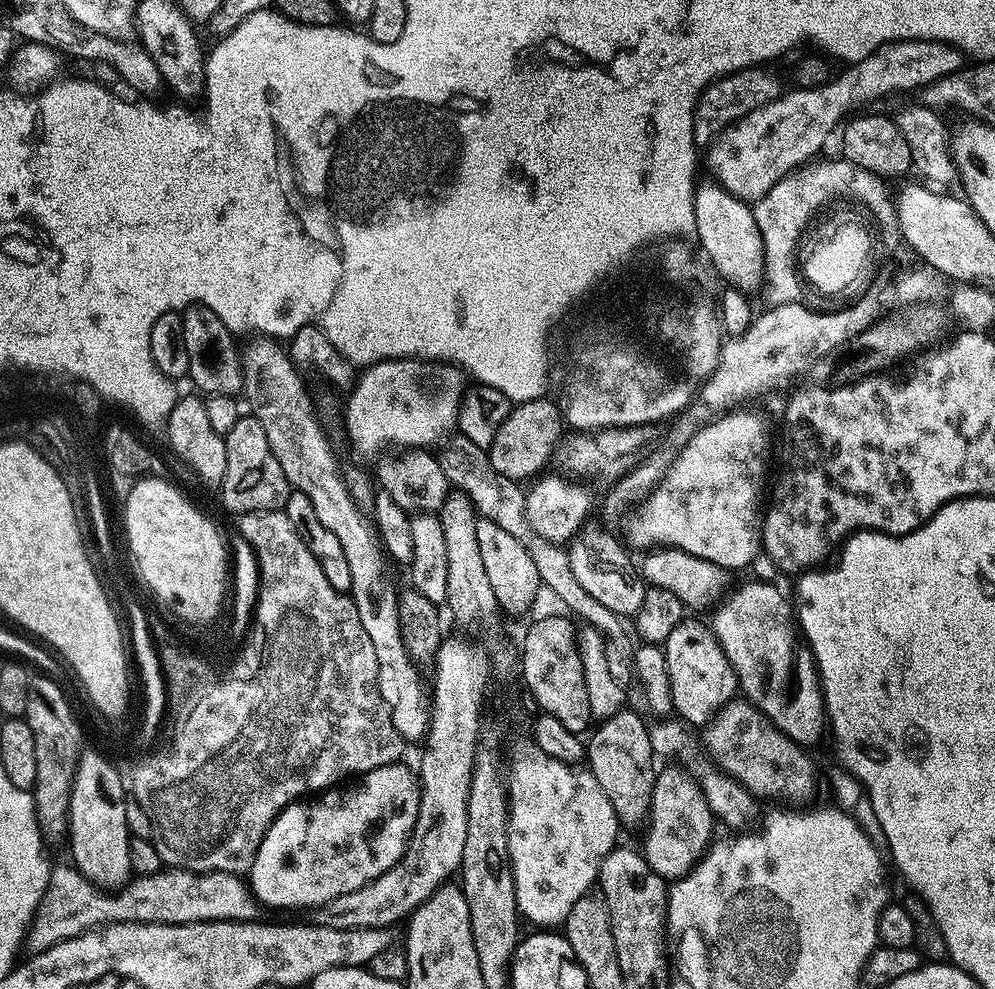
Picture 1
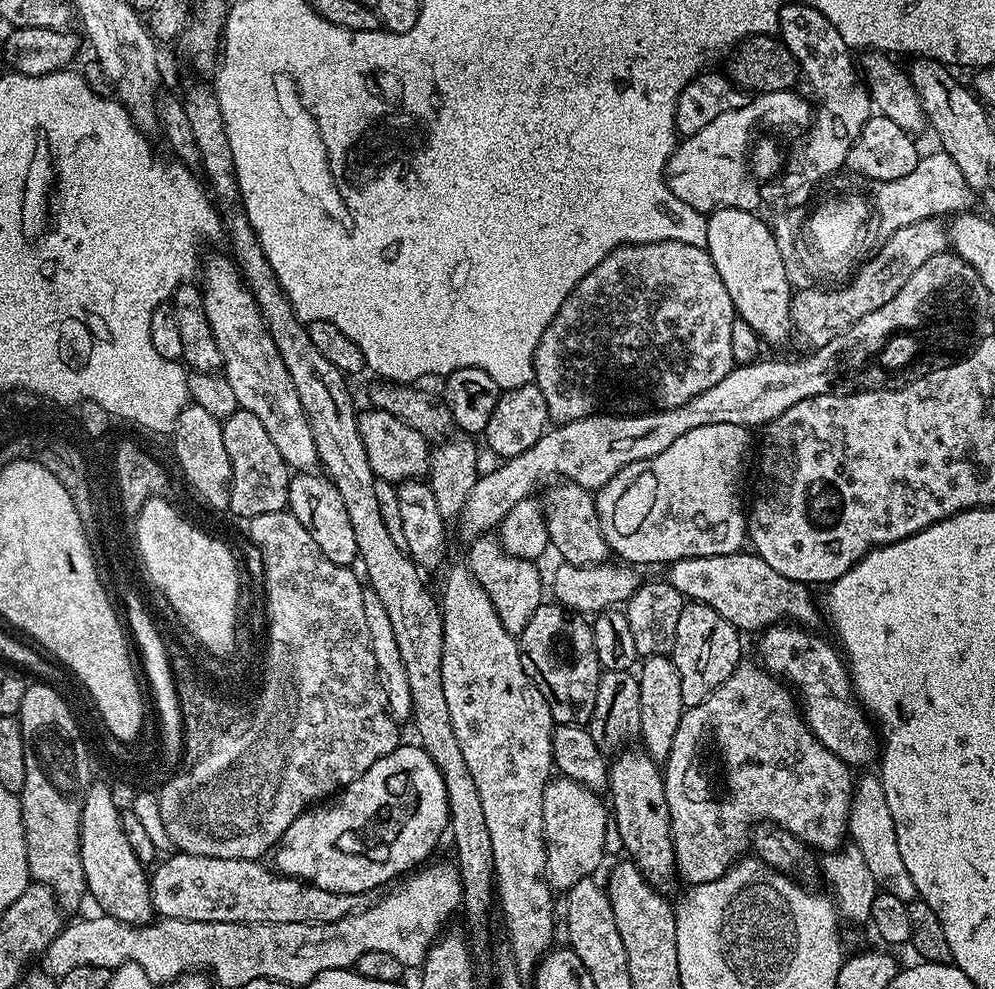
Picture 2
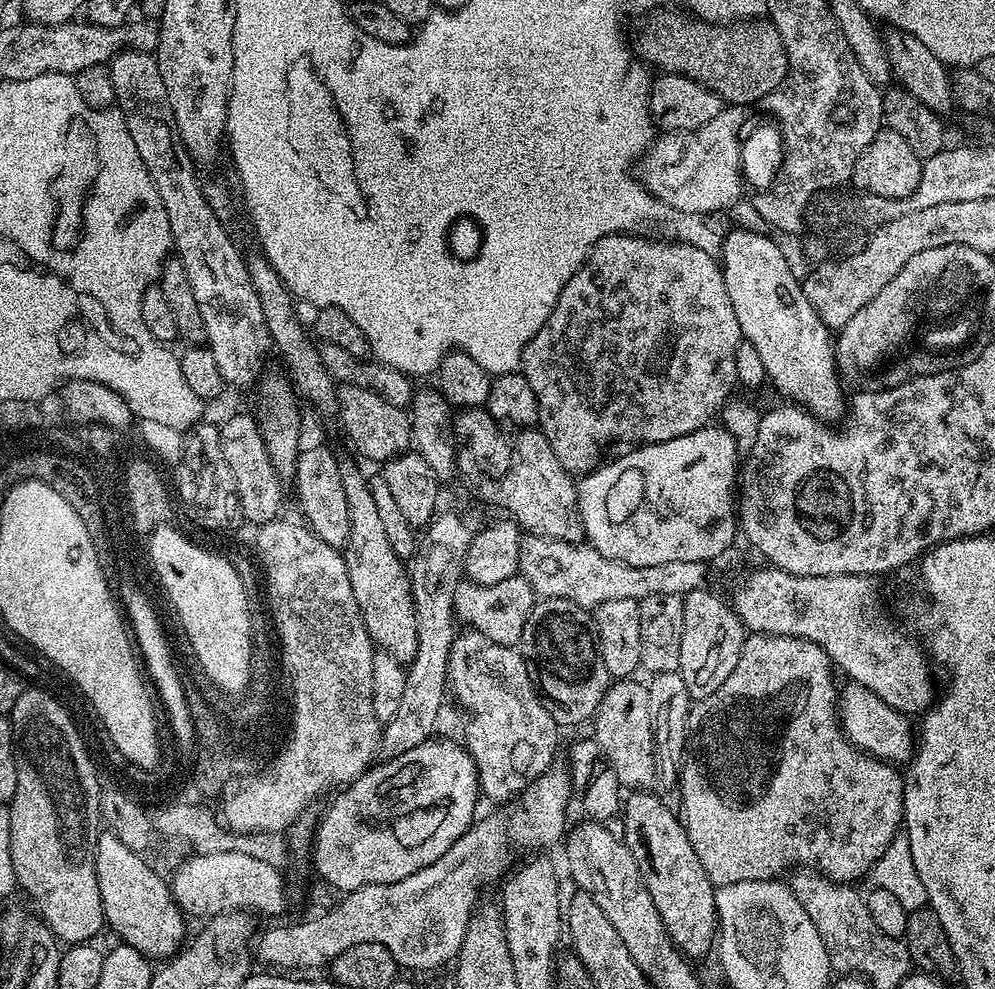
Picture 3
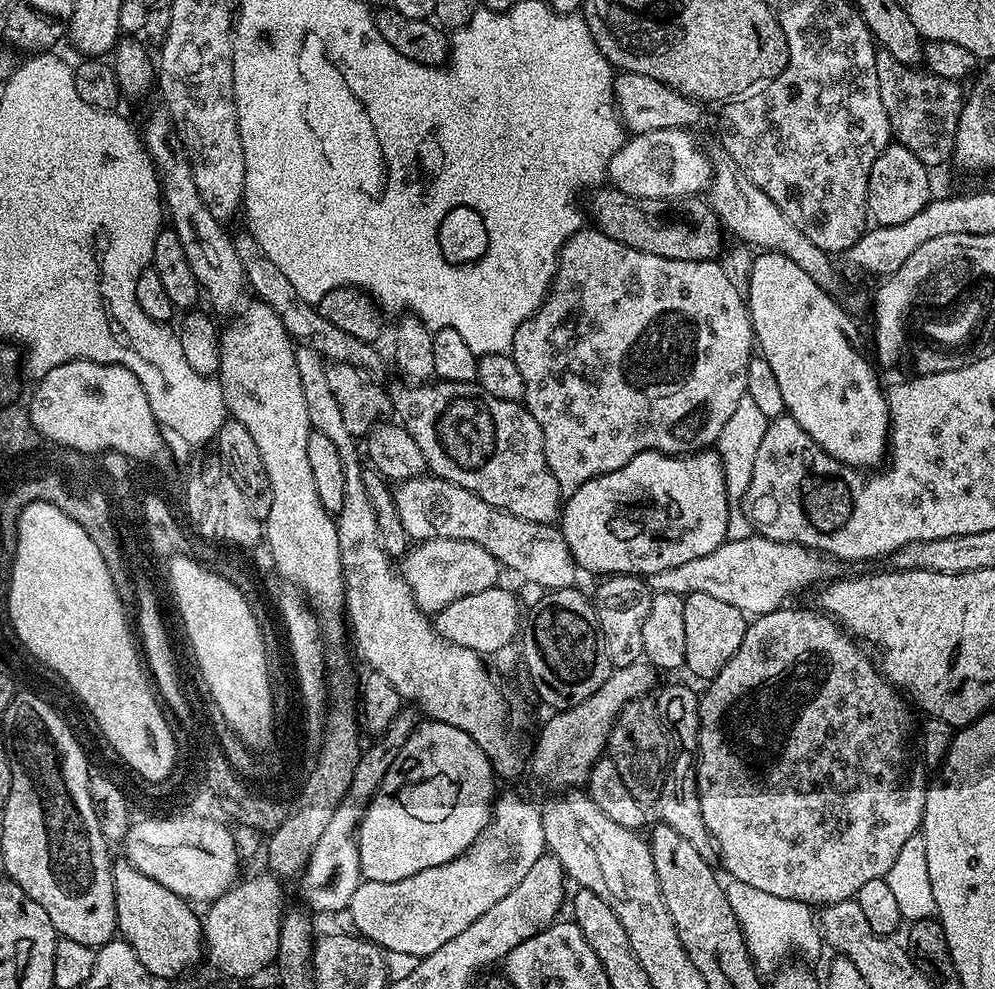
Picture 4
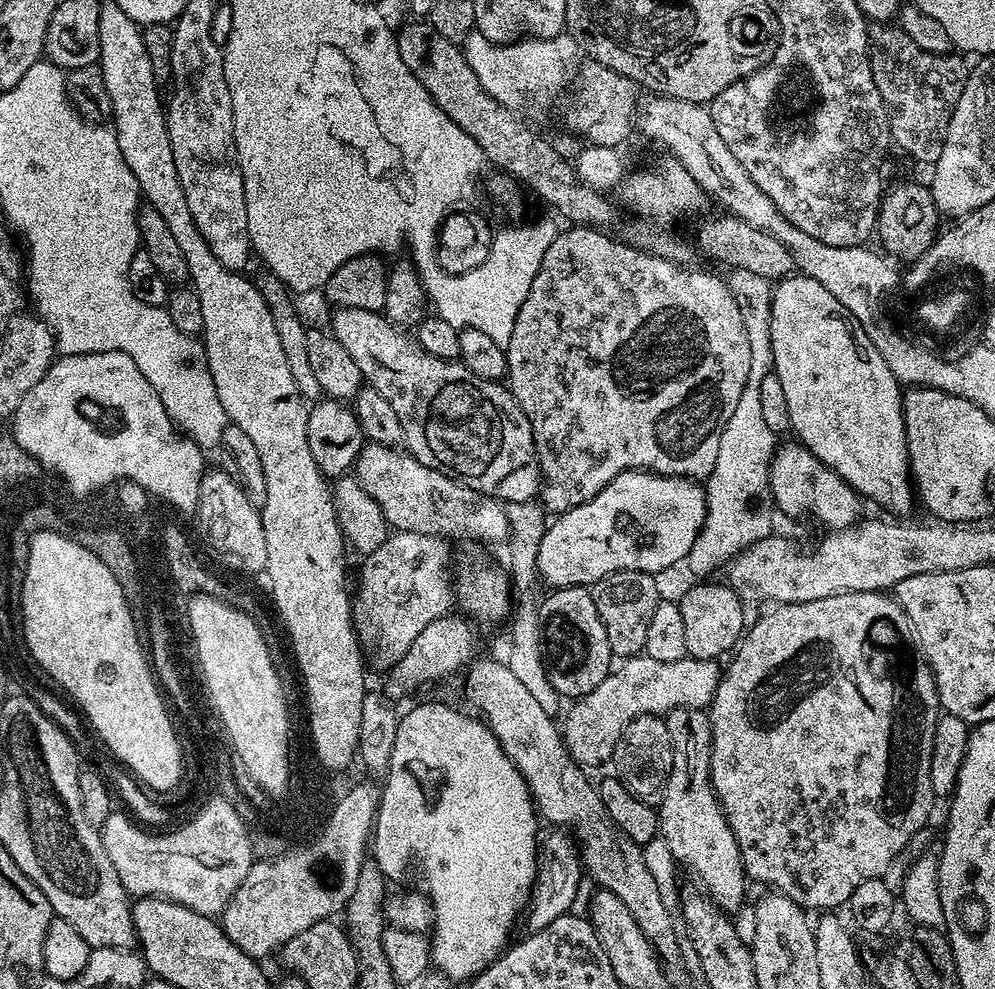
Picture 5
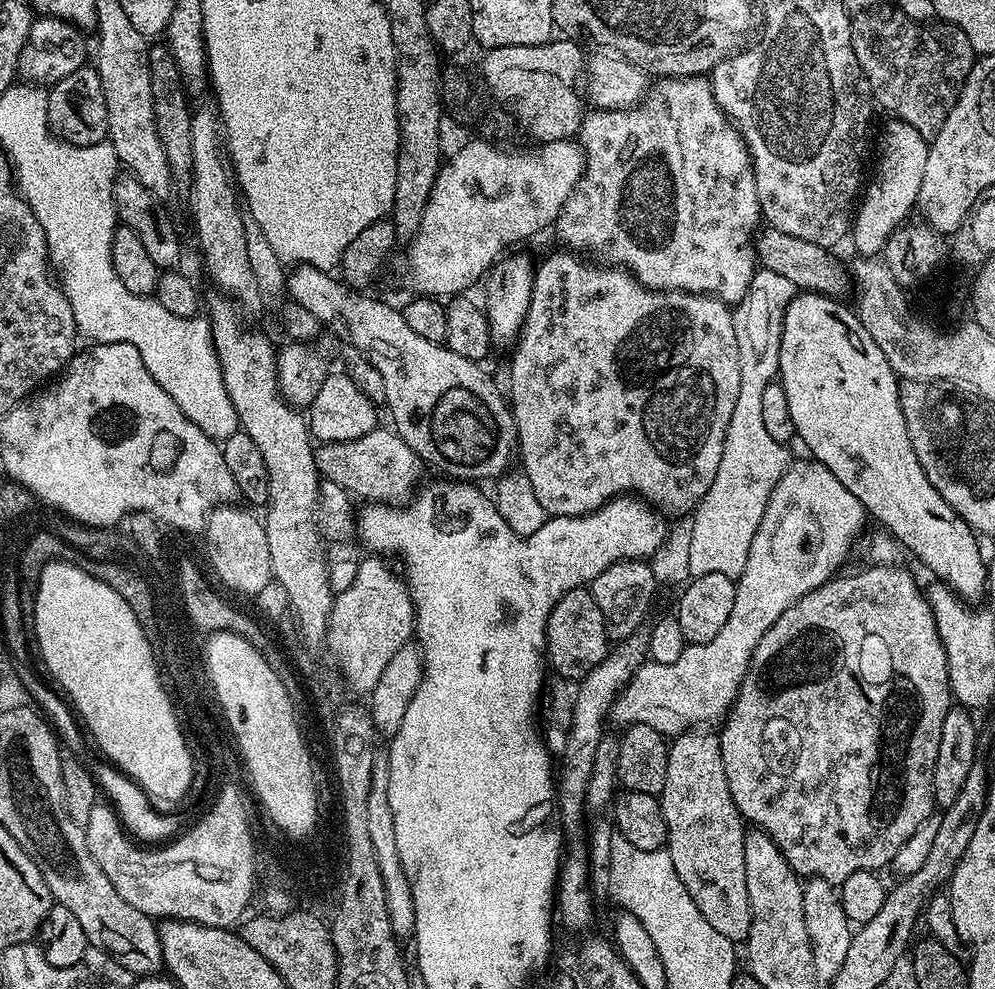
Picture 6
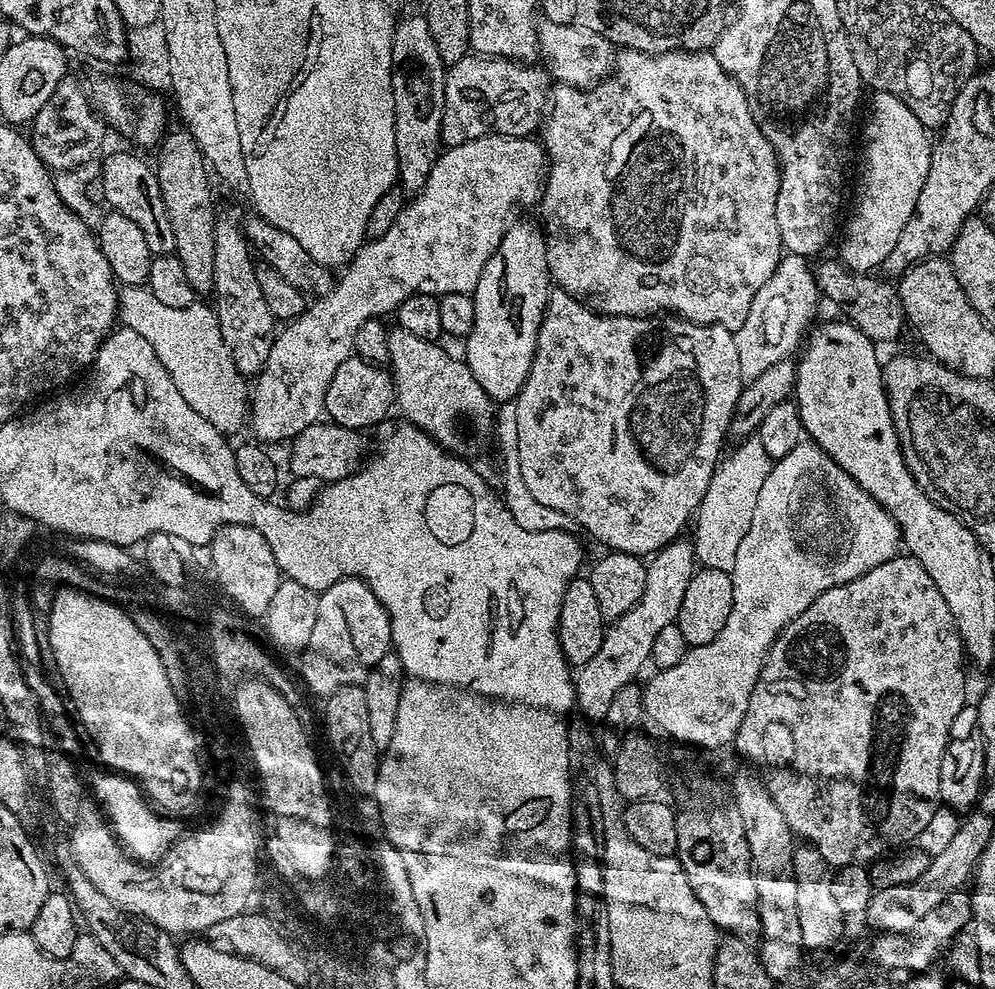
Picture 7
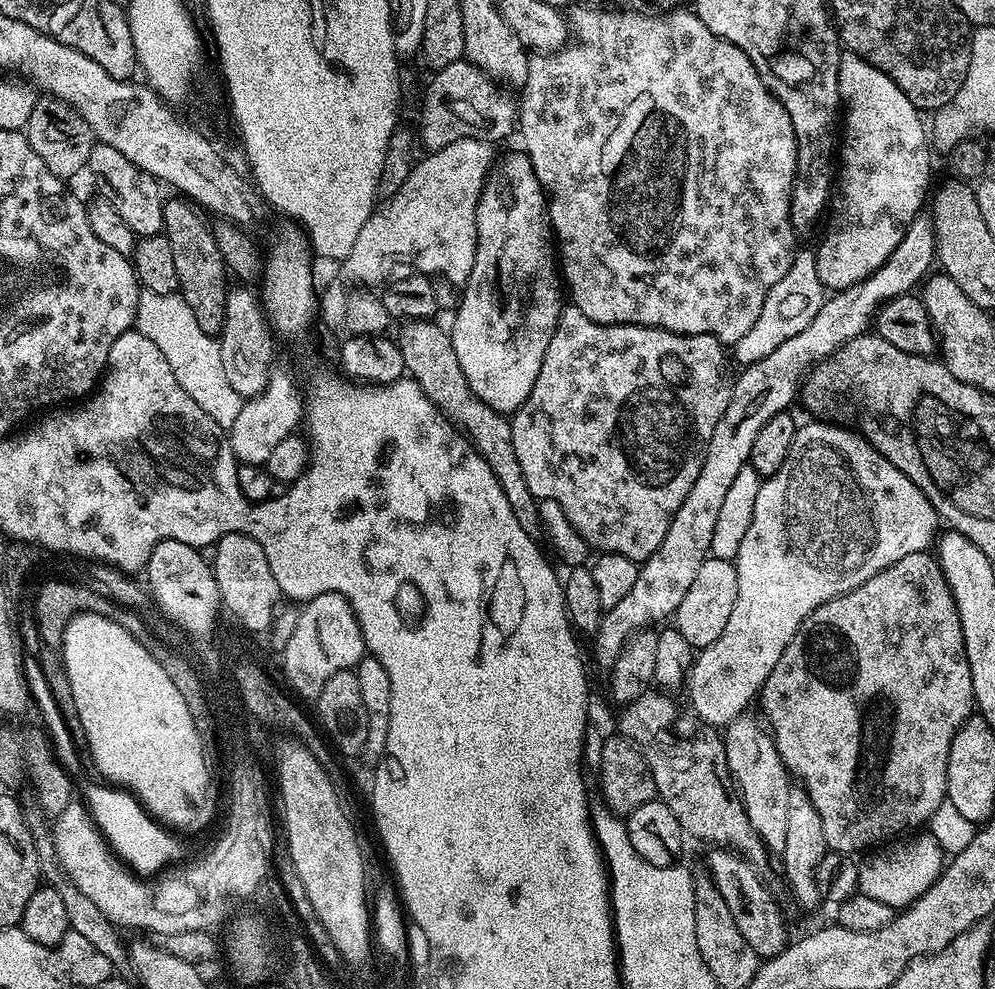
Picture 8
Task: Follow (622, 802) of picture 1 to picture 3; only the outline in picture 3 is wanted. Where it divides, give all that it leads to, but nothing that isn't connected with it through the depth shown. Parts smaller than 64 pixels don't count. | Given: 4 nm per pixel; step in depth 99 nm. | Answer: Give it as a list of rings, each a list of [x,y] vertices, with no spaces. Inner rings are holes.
[[[636,790],[632,796],[623,801],[622,821],[624,844],[634,854],[640,873],[643,874],[647,890],[654,906],[658,906],[658,914],[664,923],[664,931],[672,943],[684,953],[685,957],[704,956],[713,951],[714,941],[718,935],[716,922],[716,889],[717,885],[706,878],[706,870],[702,870],[702,862],[698,862],[698,854],[694,854],[694,846],[690,846],[690,838],[684,829],[684,821],[673,809],[667,808],[659,795],[652,790]]]

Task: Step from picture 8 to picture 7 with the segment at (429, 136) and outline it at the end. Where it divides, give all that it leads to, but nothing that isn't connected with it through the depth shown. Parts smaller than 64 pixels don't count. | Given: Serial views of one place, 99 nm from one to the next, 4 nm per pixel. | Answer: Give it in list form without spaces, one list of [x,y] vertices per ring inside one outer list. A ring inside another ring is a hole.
[[[469,54],[458,62],[447,65],[444,73],[444,113],[442,114],[441,145],[453,148],[462,142],[483,136],[531,137],[541,127],[550,95],[550,76],[540,66],[517,64],[501,56]]]

